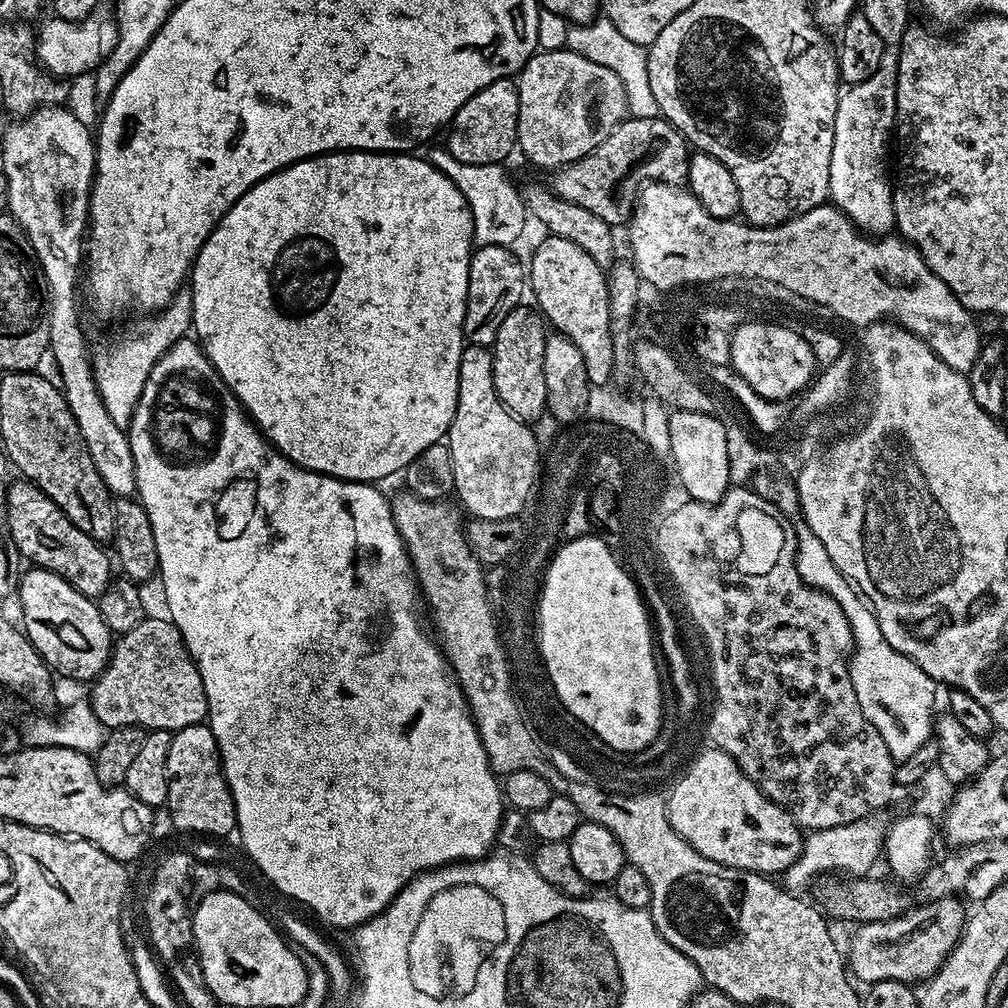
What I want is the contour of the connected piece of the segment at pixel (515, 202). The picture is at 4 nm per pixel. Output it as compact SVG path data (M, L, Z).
M445 147L434 149L428 159L440 172L447 174L462 191L470 206L473 241L478 245L502 245L511 247L524 232L524 223L530 217L524 207L521 191L507 179L506 168L501 164L459 162Z

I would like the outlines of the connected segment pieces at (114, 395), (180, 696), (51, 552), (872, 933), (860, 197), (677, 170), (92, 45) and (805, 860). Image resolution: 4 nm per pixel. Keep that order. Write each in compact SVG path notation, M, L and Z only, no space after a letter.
M181 290L165 306L164 311L157 312L152 320L137 336L124 336L121 340L112 340L105 348L95 349L91 357L92 375L96 377L96 390L104 400L110 418L118 427L127 429L132 422L136 404L148 381L150 370L162 358L162 354L174 342L185 339L192 328L192 294Z
M145 618L112 645L112 657L91 685L90 703L104 727L136 726L145 730L174 733L208 719L206 690L198 666L171 619Z
M20 478L8 486L8 534L12 538L12 547L20 552L35 567L46 568L58 574L74 590L84 596L99 598L114 580L114 560L104 553L105 545L90 534L78 530L70 518L59 506L35 484Z
M946 896L934 903L911 907L894 919L857 925L848 948L846 946L846 962L851 975L866 986L876 981L896 980L911 984L927 981L937 973L962 937L968 917L963 904L959 897Z
M885 44L878 70L865 82L849 85L836 104L829 199L851 218L859 231L870 236L889 235L895 229L894 186L885 174L886 135L891 135L896 123L900 45Z
M660 116L652 118L631 117L621 120L619 126L611 132L590 154L578 158L573 164L555 169L551 173L550 187L557 196L566 202L574 202L574 206L583 206L590 214L598 214L602 222L613 226L627 225L630 220L630 196L628 187L643 185L645 182L683 185L688 179L688 158L690 145L672 124Z
M103 6L97 7L95 11L89 13L84 20L61 20L51 18L45 22L36 32L36 54L35 59L45 72L56 78L68 78L64 76L80 76L83 72L91 73L97 66L107 58L110 50L114 50L114 42L118 42L118 30L113 13L108 12Z
M873 814L863 816L860 820L846 822L846 826L830 826L829 828L817 828L809 831L804 836L804 848L800 851L799 858L789 866L782 874L783 887L789 890L804 890L804 888L813 883L817 878L829 874L843 874L849 878L864 878L869 875L868 872L876 864L876 859L881 859L884 850L884 838L888 834L890 827L889 821L883 820L883 815Z

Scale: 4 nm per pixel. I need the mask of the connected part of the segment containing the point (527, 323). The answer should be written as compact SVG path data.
M521 302L506 314L498 326L498 338L491 344L494 366L494 390L511 416L533 422L546 412L546 374L542 371L546 338L550 335L546 321L535 307Z

